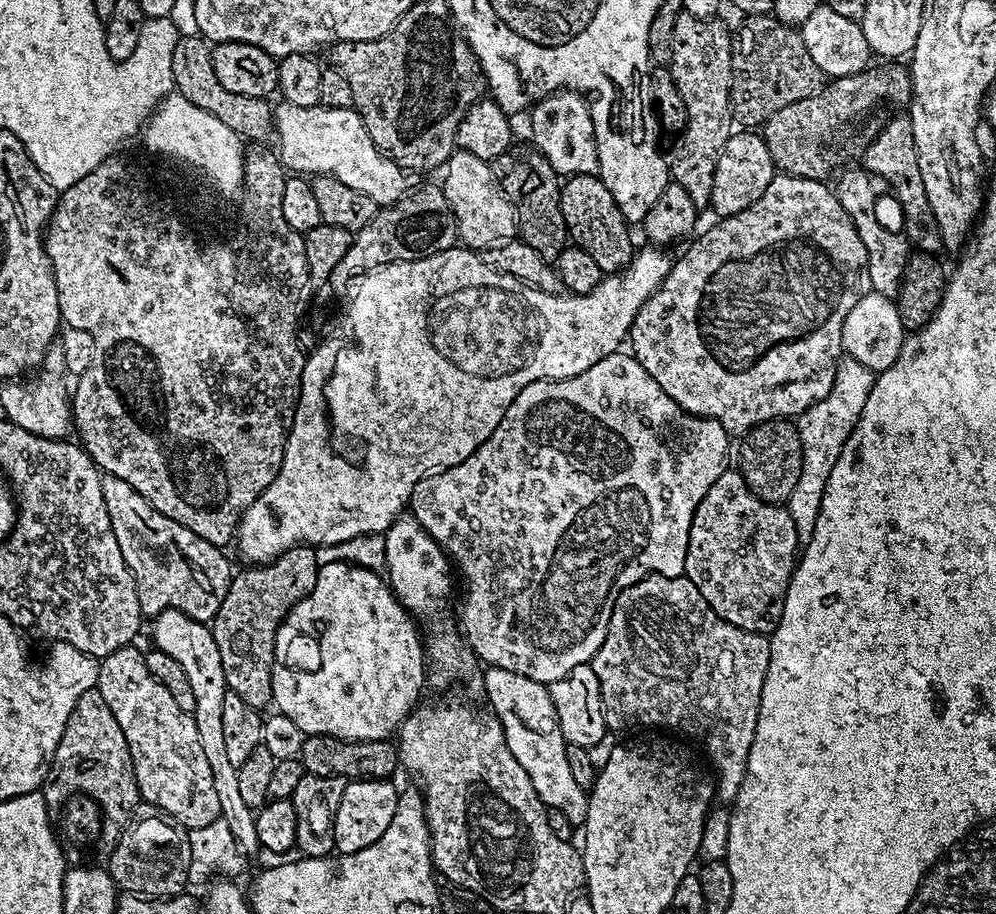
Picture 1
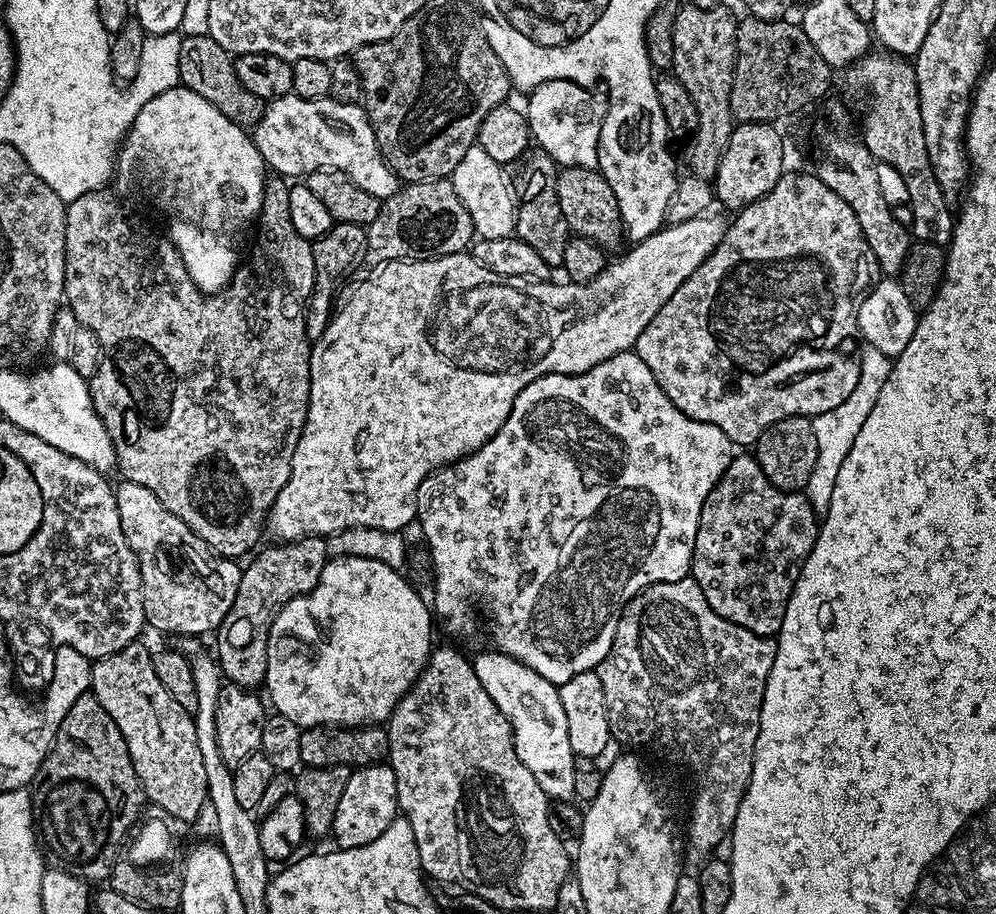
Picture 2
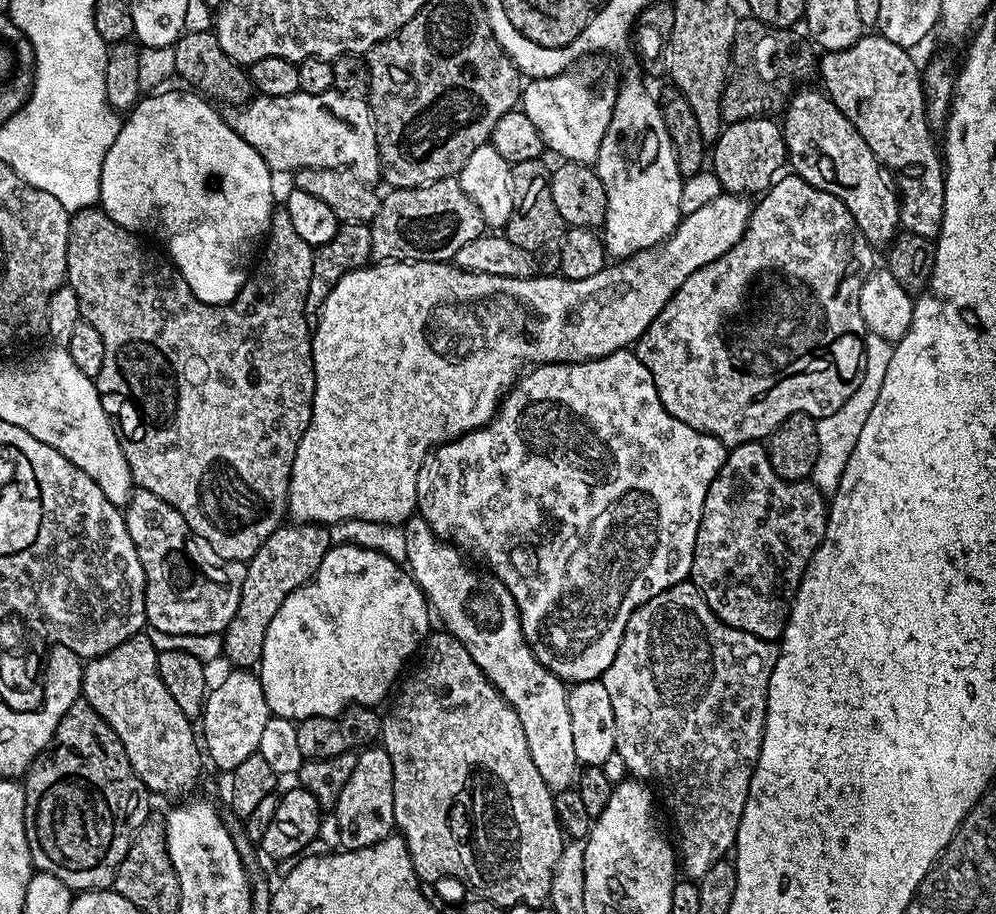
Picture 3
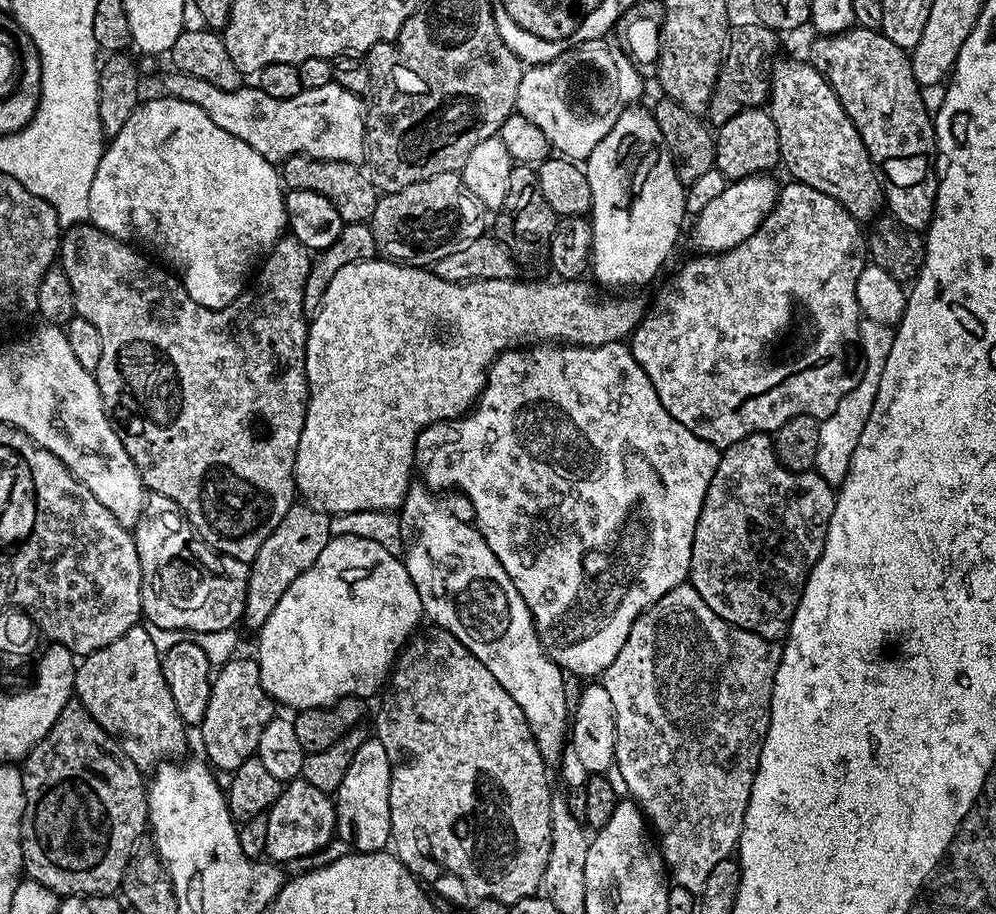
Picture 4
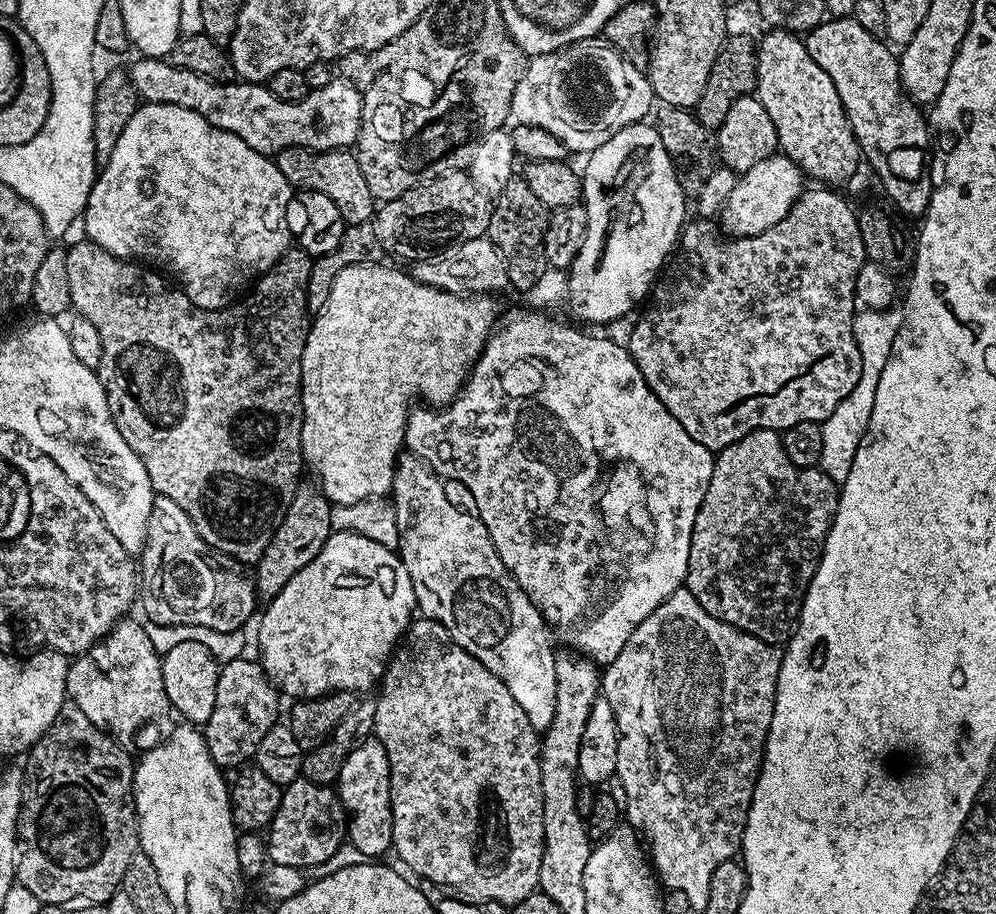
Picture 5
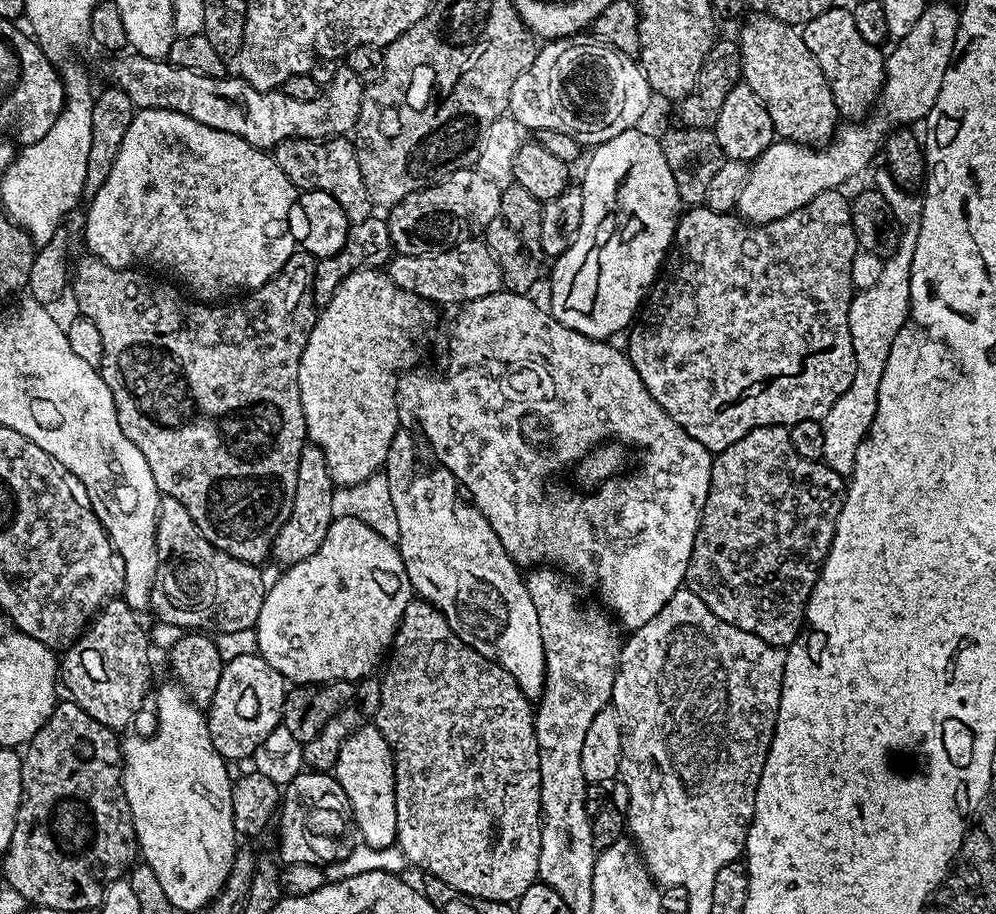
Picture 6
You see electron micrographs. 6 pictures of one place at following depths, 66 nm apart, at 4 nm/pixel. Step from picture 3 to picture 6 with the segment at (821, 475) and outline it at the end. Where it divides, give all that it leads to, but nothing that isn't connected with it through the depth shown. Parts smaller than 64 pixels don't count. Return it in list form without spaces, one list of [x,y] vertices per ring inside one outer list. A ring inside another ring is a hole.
[[[911,239],[899,244],[900,241],[891,253],[893,256],[884,260],[878,282],[874,282],[870,290],[857,291],[852,297],[850,338],[854,346],[856,373],[846,394],[842,394],[838,402],[830,406],[822,421],[825,436],[823,463],[845,478],[851,477],[854,470],[854,454],[858,454],[858,446],[867,437],[870,426],[874,422],[874,414],[880,401],[882,370],[886,370],[886,358],[890,354],[890,346],[894,346],[894,338],[898,338],[898,330],[902,330],[910,320],[912,306],[910,270],[916,245]]]

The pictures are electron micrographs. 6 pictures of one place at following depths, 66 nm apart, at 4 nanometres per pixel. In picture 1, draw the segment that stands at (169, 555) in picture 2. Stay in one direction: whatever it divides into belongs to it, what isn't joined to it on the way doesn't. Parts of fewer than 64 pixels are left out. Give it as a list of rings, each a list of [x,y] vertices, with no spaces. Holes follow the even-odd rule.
[[[108,476],[104,480],[104,497],[114,530],[118,538],[118,550],[126,558],[126,566],[136,579],[136,593],[140,611],[145,617],[155,618],[159,612],[173,608],[190,618],[210,622],[222,606],[228,588],[232,584],[234,568],[228,565],[221,549],[206,542],[186,526],[166,518],[130,482]]]

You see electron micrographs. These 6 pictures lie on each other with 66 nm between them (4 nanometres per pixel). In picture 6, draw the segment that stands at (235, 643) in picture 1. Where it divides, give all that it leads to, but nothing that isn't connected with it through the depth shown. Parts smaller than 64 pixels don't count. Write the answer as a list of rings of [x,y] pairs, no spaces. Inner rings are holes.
[[[305,443],[298,466],[298,486],[294,486],[294,506],[290,510],[290,518],[282,530],[278,530],[270,549],[273,561],[276,559],[280,566],[297,564],[310,558],[310,554],[322,546],[322,538],[326,538],[334,519],[330,510],[333,491],[334,485],[328,473],[324,451],[314,443]]]

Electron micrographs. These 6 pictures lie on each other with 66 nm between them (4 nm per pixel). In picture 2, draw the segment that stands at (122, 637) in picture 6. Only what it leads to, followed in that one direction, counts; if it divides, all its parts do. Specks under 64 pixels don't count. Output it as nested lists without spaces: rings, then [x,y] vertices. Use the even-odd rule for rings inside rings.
[[[140,643],[127,644],[122,650],[95,661],[90,691],[102,702],[102,710],[114,718],[114,726],[122,730],[147,803],[157,804],[165,812],[161,813],[173,821],[192,820],[208,798],[206,766],[202,763],[202,750],[198,750],[196,722],[193,713],[182,710],[170,698],[166,686],[158,682],[152,652]]]

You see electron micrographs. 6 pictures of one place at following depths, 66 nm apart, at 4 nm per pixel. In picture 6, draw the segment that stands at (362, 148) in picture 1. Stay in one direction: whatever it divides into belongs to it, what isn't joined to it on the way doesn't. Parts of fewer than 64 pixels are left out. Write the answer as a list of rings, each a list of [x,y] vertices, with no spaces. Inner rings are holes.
[[[120,54],[112,64],[111,83],[121,88],[137,108],[174,110],[226,134],[234,134],[255,148],[275,149],[283,140],[331,140],[344,138],[356,127],[365,85],[346,66],[336,69],[336,76],[310,102],[294,102],[283,91],[259,92],[246,81],[213,78],[194,70],[182,70],[167,59],[151,60],[135,54]]]

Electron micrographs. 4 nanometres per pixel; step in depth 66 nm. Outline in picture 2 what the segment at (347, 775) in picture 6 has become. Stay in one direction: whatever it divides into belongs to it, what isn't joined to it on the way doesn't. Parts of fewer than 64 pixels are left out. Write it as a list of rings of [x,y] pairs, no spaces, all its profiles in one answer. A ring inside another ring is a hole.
[[[387,762],[378,764],[367,764],[365,768],[357,768],[353,771],[352,776],[346,782],[346,790],[342,790],[342,799],[338,801],[338,810],[334,814],[334,822],[332,823],[331,839],[336,839],[335,842],[342,848],[357,848],[358,846],[366,846],[366,842],[374,842],[374,838],[378,838],[382,834],[382,830],[386,830],[386,826],[390,826],[392,820],[397,819],[398,805],[396,802],[396,775],[392,769],[392,765]]]

